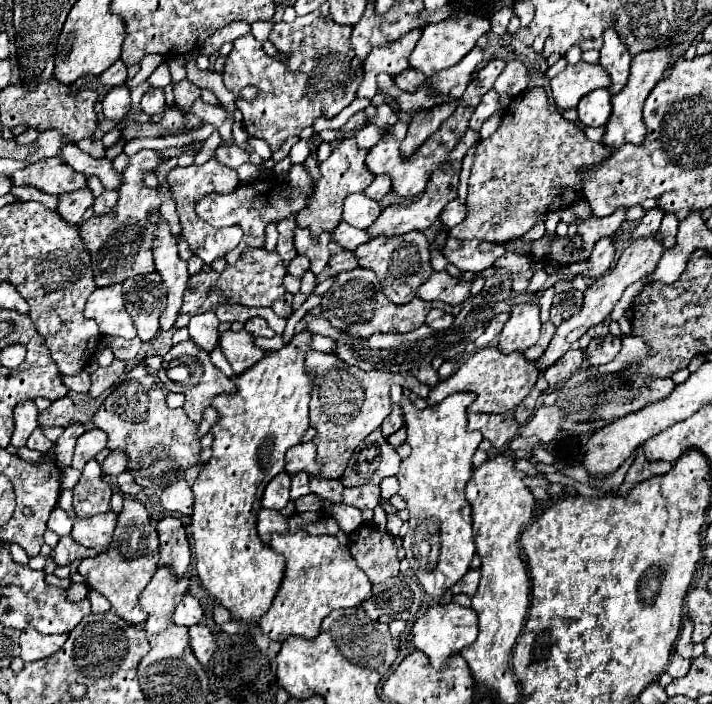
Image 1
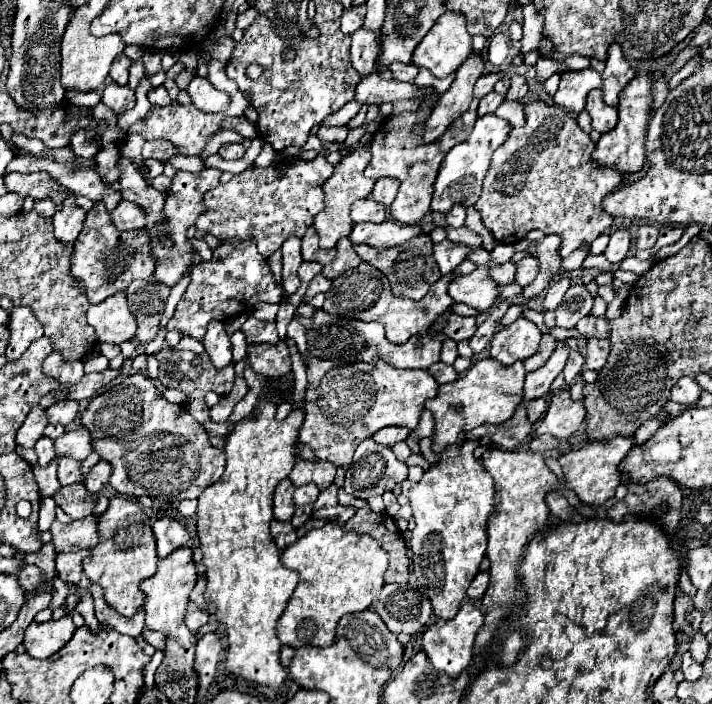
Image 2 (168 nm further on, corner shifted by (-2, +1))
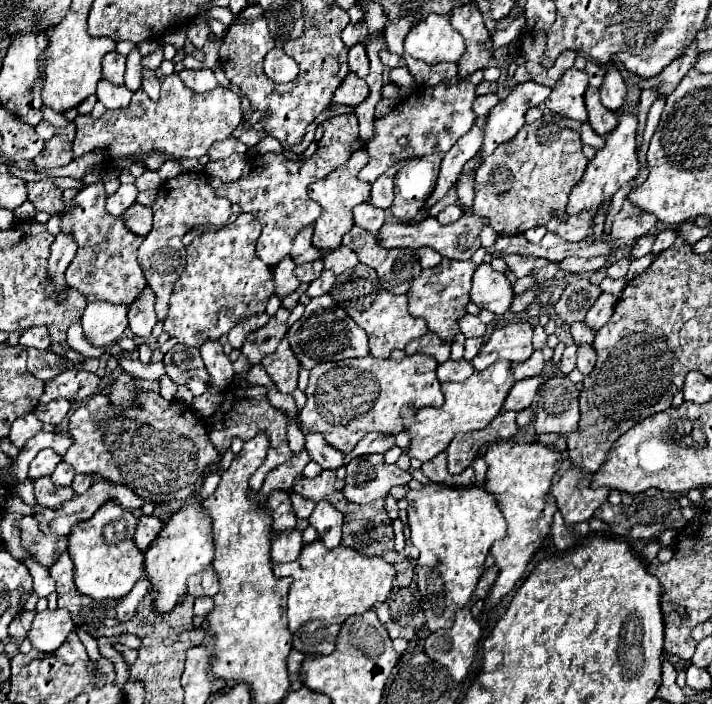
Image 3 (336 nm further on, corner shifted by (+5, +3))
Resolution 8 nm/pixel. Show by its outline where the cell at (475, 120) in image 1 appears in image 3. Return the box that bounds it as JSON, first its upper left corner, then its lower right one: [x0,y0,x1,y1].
[472,94,500,116]

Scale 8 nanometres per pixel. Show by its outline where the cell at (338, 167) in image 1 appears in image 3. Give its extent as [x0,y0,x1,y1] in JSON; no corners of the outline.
[308,150,370,250]

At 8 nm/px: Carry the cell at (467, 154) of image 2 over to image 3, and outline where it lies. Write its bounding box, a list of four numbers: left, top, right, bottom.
[478,82,550,162]

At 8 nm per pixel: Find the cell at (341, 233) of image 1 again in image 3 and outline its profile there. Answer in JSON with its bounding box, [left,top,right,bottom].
[376,214,488,260]

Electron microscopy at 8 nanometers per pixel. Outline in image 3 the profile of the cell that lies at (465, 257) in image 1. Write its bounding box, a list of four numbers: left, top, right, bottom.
[418,248,442,268]

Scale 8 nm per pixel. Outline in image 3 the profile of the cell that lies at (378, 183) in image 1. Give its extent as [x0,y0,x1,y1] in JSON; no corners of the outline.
[370,172,394,208]

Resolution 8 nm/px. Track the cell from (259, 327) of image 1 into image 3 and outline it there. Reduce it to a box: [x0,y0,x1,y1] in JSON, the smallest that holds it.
[242,308,290,364]

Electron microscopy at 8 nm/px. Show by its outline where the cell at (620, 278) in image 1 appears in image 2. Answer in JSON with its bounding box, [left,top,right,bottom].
[523,342,569,402]

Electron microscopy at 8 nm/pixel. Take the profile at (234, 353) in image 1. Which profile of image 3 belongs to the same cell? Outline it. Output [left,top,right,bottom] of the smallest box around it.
[262,338,298,394]

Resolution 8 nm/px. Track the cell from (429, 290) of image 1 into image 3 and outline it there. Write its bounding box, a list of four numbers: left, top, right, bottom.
[470,262,512,316]

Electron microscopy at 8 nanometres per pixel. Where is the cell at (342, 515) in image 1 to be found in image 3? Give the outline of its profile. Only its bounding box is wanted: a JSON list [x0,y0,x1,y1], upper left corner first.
[308,502,344,548]

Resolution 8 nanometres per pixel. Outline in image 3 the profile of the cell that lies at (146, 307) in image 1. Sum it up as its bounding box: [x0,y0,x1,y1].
[128,286,156,338]

